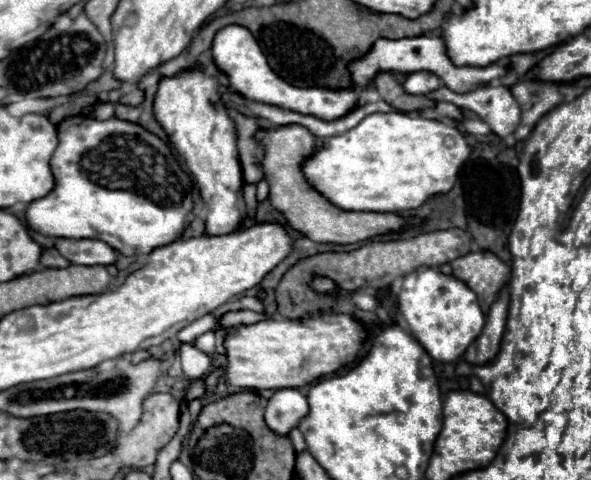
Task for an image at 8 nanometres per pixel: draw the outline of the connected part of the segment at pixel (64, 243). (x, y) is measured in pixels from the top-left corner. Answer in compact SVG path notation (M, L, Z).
M56 238L54 248L72 264L84 264L84 266L102 264L102 266L106 266L106 264L116 262L116 252L102 240Z

